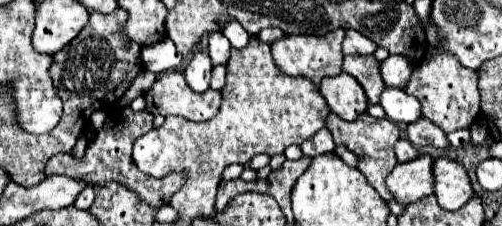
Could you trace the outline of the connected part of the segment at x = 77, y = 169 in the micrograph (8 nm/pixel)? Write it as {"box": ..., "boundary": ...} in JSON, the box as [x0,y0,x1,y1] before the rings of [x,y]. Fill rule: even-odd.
{"box":[46,107,186,207],"boundary":[[[124,107],[124,109],[116,109],[108,115],[106,123],[102,129],[98,129],[94,141],[90,141],[90,145],[86,147],[86,155],[78,161],[74,159],[70,153],[64,153],[64,155],[54,155],[48,163],[46,163],[46,173],[48,175],[66,175],[66,177],[72,177],[76,181],[84,181],[88,185],[106,185],[108,181],[116,181],[132,191],[138,193],[138,197],[146,203],[150,203],[152,207],[162,207],[162,205],[168,205],[172,195],[184,185],[184,179],[186,179],[186,173],[168,173],[160,179],[156,177],[148,177],[146,173],[140,173],[140,169],[136,169],[136,163],[132,161],[132,145],[134,141],[148,133],[150,129],[154,127],[154,115],[148,113],[148,111],[142,111],[142,113],[134,113],[130,107]]]}

